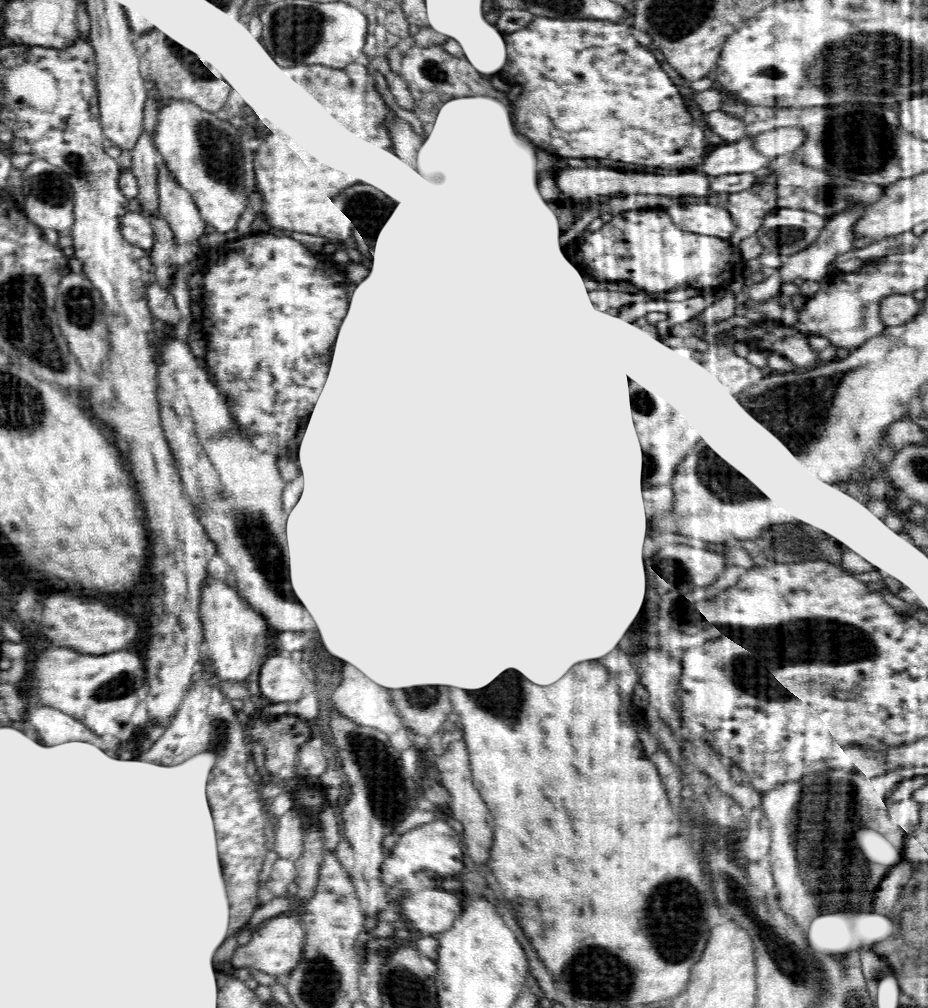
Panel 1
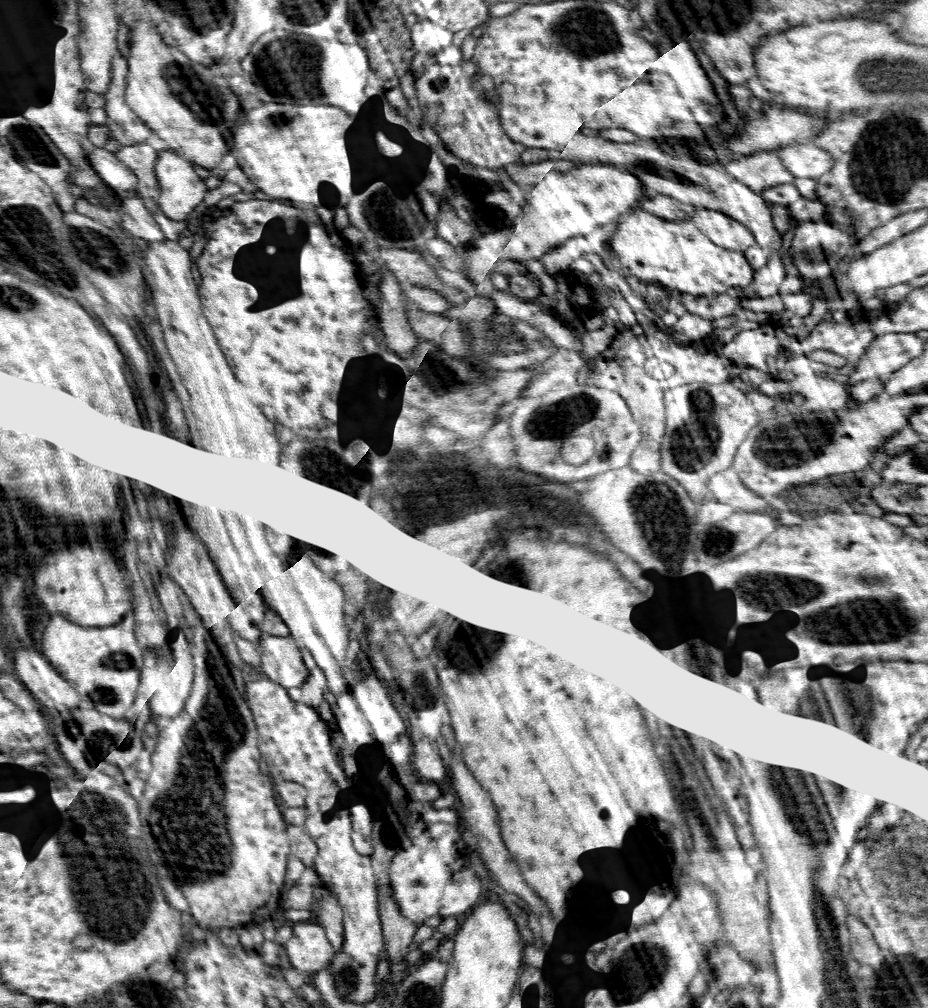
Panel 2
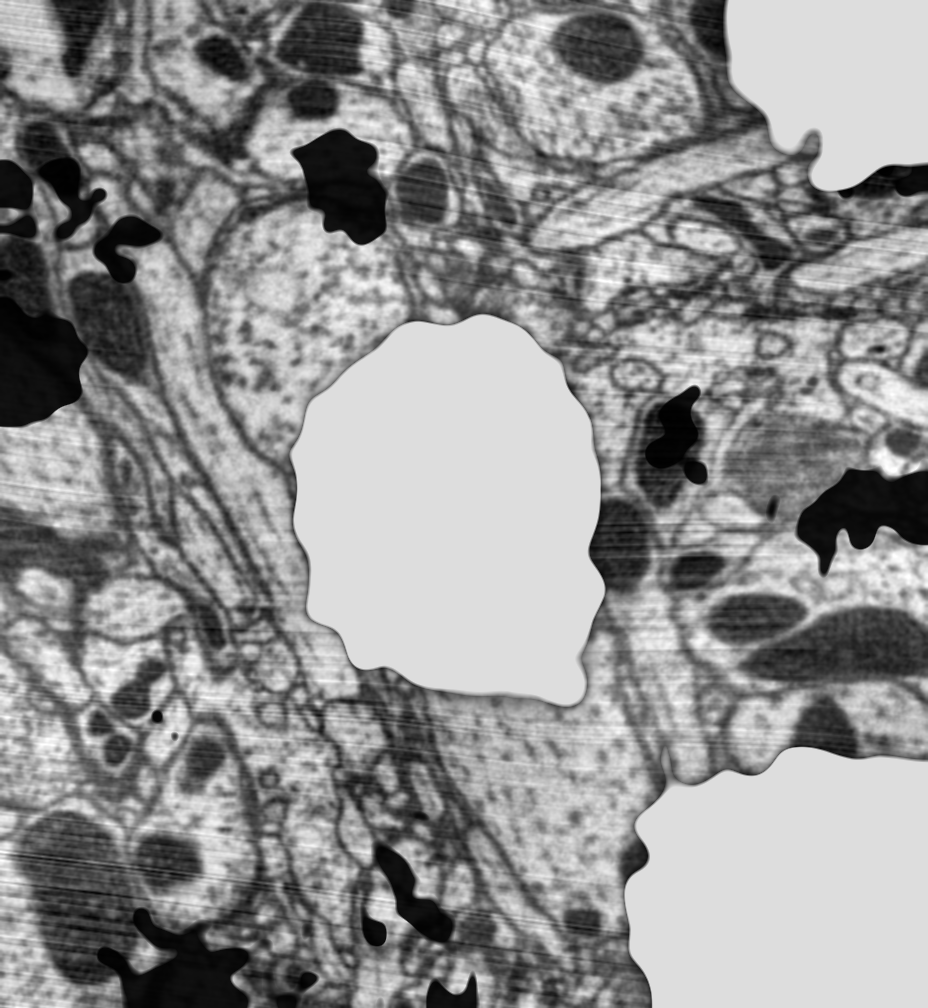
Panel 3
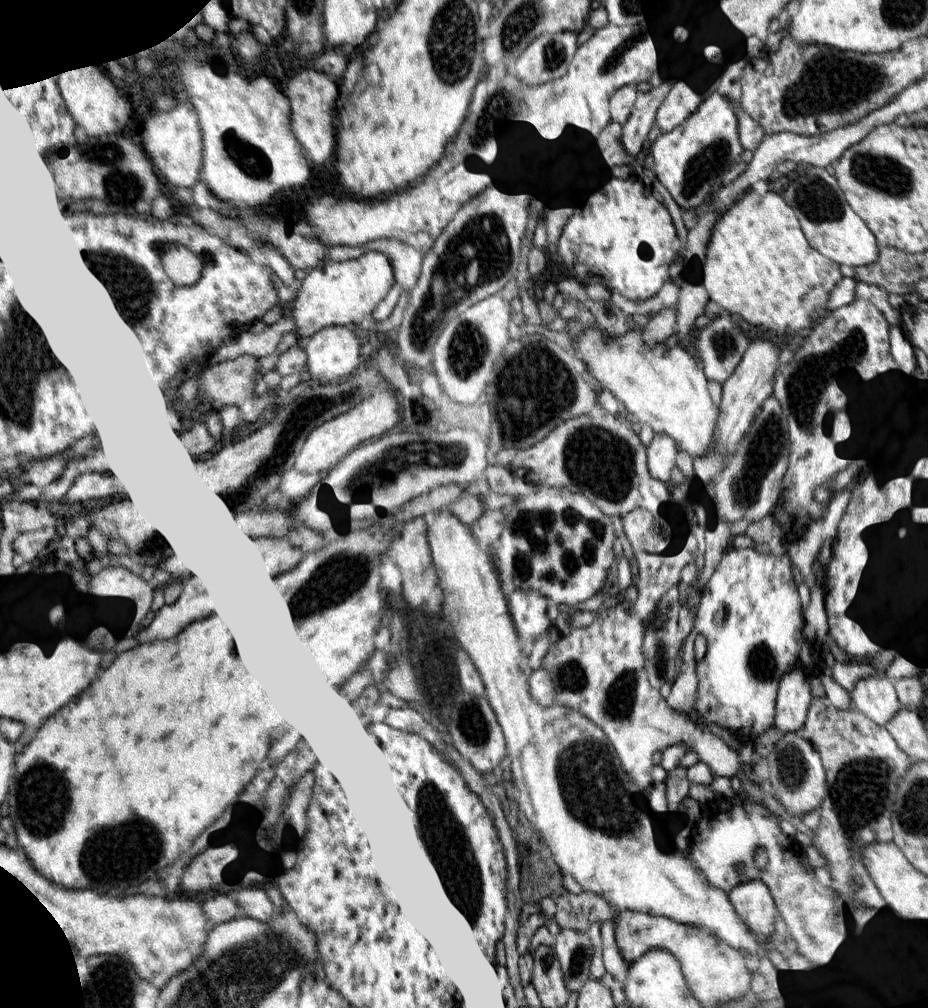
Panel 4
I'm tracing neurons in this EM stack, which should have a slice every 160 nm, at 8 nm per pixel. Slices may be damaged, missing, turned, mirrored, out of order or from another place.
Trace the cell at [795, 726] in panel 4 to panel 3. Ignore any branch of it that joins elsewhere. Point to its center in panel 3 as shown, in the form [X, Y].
[706, 240]

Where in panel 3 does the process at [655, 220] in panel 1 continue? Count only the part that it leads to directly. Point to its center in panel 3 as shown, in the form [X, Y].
[617, 267]

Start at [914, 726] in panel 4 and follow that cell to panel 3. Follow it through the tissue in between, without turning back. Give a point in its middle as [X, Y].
[792, 174]

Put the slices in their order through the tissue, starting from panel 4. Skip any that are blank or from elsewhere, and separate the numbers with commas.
4, 1, 2, 3

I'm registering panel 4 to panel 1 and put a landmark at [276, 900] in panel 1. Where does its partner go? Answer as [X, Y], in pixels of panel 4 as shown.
[4, 482]

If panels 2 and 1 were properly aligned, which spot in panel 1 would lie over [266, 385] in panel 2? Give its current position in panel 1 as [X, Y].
[275, 441]

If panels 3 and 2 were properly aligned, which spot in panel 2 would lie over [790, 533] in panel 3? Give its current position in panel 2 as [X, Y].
[804, 525]

